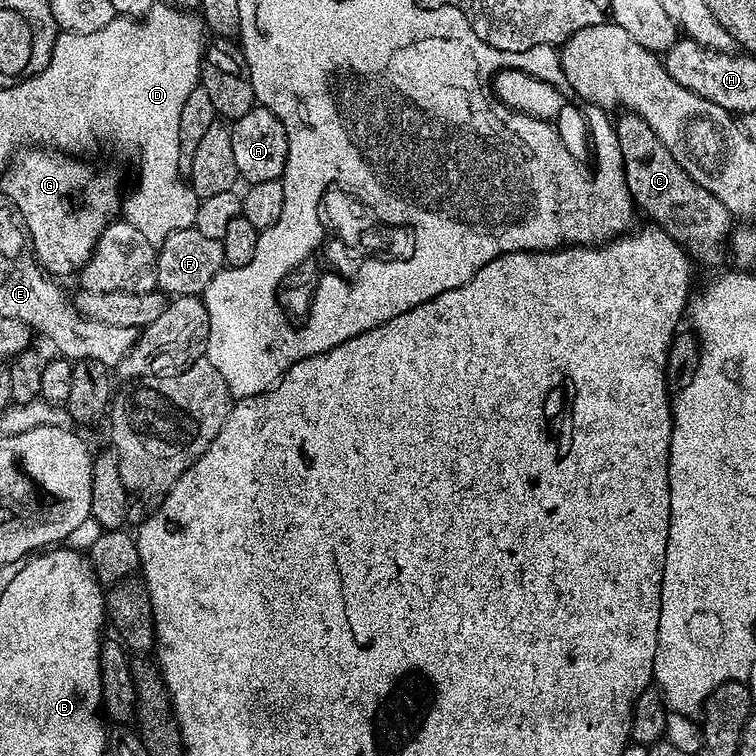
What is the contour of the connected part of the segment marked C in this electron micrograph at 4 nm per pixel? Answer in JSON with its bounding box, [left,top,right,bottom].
[615,112,734,264]

